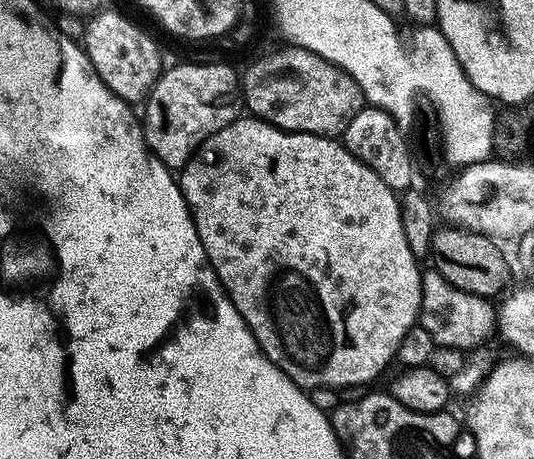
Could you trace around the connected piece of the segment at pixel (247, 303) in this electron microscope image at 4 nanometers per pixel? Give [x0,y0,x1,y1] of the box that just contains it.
[179,115,423,391]

